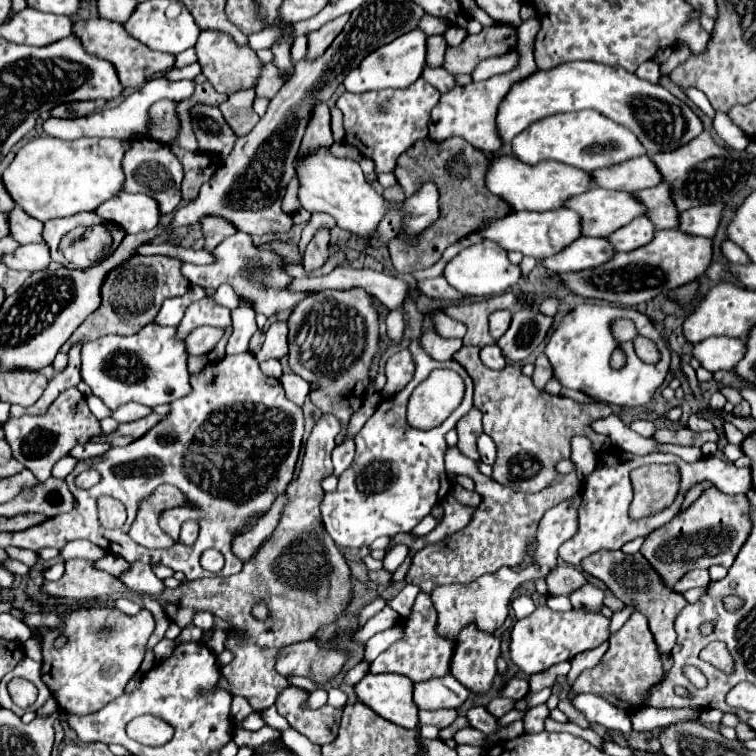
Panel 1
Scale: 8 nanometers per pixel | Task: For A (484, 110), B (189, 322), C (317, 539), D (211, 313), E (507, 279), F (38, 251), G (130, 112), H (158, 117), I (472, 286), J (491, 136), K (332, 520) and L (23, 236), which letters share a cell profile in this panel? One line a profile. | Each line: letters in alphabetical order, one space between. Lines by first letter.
A J
B D
C
E I
F
G
H
K
L

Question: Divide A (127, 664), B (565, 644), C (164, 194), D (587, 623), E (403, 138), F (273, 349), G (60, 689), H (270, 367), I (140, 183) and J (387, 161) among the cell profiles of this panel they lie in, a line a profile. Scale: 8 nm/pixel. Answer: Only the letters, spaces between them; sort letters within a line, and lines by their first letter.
A G
B D
C I
E J
F
H

